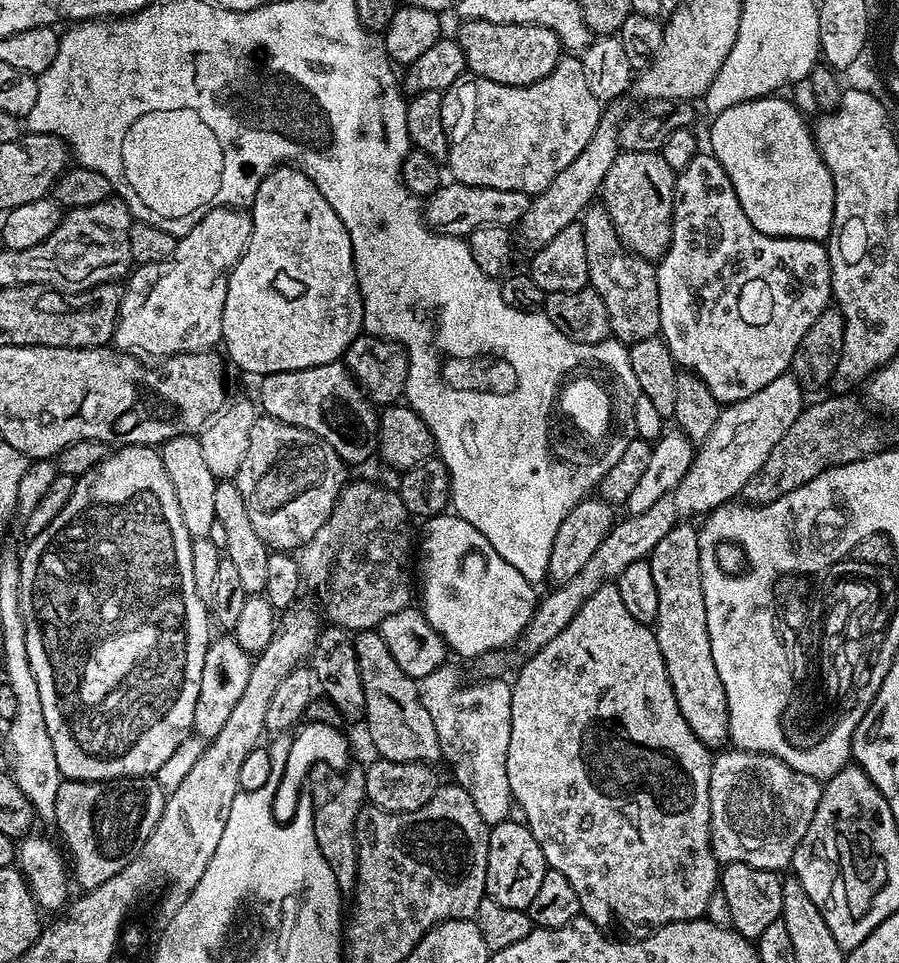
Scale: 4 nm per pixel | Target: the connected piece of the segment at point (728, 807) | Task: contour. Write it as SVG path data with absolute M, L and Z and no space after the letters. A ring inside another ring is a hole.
M724 750L712 761L710 770L710 834L717 861L725 864L745 864L779 873L792 863L792 855L814 819L821 794L821 781L802 774L778 757L765 752Z

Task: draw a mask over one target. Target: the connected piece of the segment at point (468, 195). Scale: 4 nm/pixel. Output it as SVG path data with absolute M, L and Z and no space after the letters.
M455 182L445 183L435 194L423 201L424 222L442 236L467 238L478 226L502 226L511 229L519 225L530 203L529 193L518 190L494 190Z

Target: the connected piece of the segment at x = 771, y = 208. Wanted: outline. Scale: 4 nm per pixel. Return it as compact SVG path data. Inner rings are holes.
M773 94L771 96L762 96L758 100L747 100L738 106L730 106L730 110L722 110L711 117L712 129L708 132L708 144L711 155L716 157L716 161L726 170L730 182L734 186L734 194L738 194L738 202L750 218L750 222L762 234L767 236L786 236L794 240L819 240L827 241L832 235L832 219L834 218L834 182L830 178L830 170L824 164L822 154L816 148L813 129L804 121L804 116L788 100L783 100L783 95Z

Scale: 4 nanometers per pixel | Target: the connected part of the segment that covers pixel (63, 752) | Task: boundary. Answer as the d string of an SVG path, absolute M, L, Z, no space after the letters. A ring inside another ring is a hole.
M147 444L117 447L98 466L77 476L74 494L70 494L70 502L62 506L62 514L58 514L42 534L27 541L20 556L20 609L26 626L26 658L30 658L30 670L34 670L34 678L38 681L46 734L50 734L54 758L58 758L58 770L63 779L117 780L123 776L152 776L166 758L193 735L194 702L198 702L202 666L210 643L210 608L194 586L192 542L192 536L182 522L182 510L178 510L178 498L174 498L170 474L166 474L166 466L162 466L159 451Z

